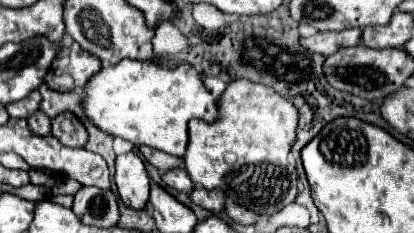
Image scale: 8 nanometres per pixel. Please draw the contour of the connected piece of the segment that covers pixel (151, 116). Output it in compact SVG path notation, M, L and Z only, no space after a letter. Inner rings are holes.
M121 60L115 66L101 68L93 80L87 84L85 94L85 114L95 120L95 124L123 140L133 142L135 146L151 146L173 156L183 156L188 144L188 122L191 118L217 120L219 116L219 98L213 96L203 84L199 72L191 64L177 64L169 68L159 62L141 62L141 60Z

